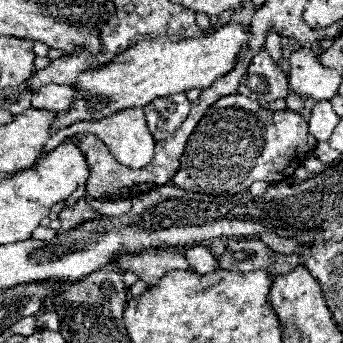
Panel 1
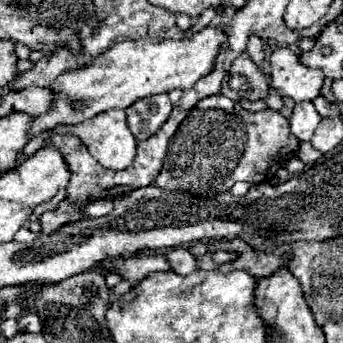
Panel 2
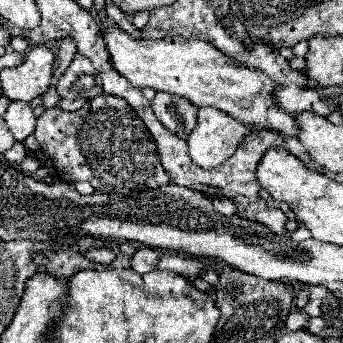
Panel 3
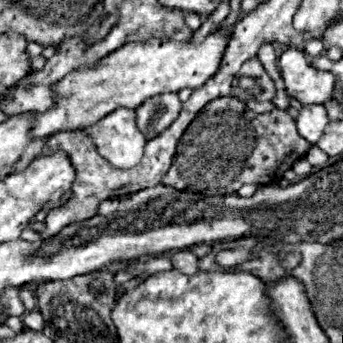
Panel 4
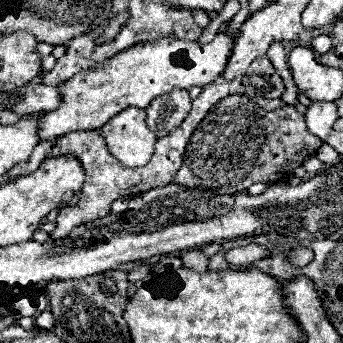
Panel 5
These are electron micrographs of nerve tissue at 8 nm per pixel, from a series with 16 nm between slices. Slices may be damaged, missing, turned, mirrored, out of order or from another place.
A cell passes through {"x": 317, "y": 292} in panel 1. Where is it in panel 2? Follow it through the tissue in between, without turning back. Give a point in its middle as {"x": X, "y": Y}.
{"x": 296, "y": 342}

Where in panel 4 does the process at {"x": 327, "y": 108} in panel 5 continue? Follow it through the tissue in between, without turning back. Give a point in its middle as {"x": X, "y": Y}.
{"x": 312, "y": 121}

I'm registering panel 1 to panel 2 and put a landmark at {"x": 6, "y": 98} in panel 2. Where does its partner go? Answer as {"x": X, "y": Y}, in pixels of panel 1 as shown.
{"x": 25, "y": 96}

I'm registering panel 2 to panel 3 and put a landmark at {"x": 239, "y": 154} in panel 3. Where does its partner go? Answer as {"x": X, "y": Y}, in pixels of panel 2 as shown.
{"x": 85, "y": 156}

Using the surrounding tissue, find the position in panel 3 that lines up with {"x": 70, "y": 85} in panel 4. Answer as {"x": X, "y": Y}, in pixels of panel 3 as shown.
{"x": 262, "y": 85}

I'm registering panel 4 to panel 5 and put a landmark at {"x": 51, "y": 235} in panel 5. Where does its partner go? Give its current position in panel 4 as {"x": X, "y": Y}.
{"x": 40, "y": 235}

